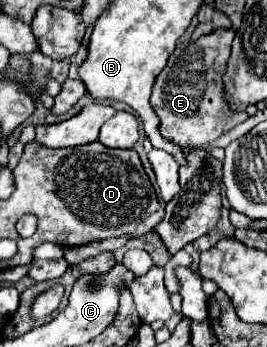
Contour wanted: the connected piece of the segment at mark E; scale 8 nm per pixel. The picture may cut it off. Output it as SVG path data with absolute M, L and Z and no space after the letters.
M235 27L215 29L209 35L199 37L197 41L177 45L173 55L169 57L169 63L159 73L151 93L151 107L161 119L159 129L167 141L173 141L181 147L211 143L249 117L245 111L227 113L223 89L219 89L219 77L223 75L223 69L227 65L233 37Z

